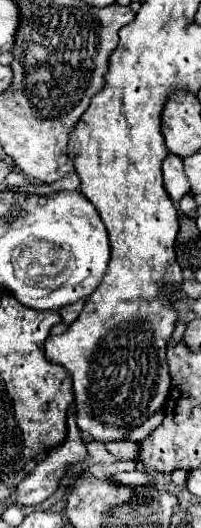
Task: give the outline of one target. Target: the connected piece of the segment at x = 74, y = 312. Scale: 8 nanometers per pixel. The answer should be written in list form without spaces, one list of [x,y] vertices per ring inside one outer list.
[[[80,300],[80,302],[74,302],[74,304],[68,304],[68,306],[60,308],[60,316],[62,316],[62,320],[64,320],[66,324],[72,324],[72,322],[78,318],[78,314],[82,312],[84,304],[86,304],[86,300]]]

